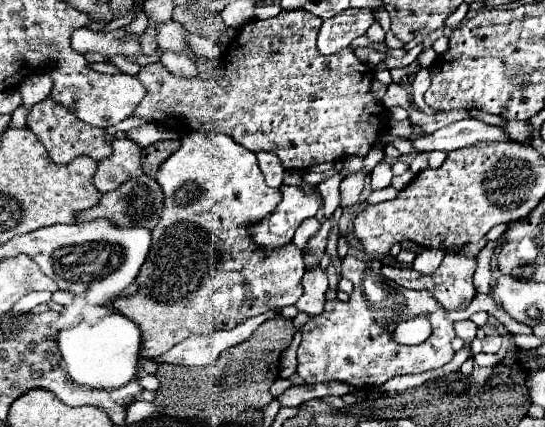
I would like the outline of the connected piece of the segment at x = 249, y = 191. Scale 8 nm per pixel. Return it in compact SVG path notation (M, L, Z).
M189 132L183 136L181 148L159 166L155 180L165 194L165 202L159 224L153 228L149 256L137 276L139 292L131 298L119 298L113 302L115 312L127 316L139 326L143 358L161 356L193 334L231 330L257 314L297 302L303 294L303 252L299 252L297 246L287 244L271 254L259 254L247 234L247 224L259 222L259 218L271 214L281 202L281 190L267 186L251 150L237 144L227 134Z

